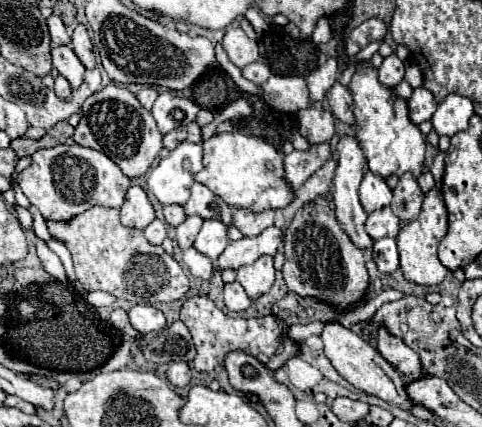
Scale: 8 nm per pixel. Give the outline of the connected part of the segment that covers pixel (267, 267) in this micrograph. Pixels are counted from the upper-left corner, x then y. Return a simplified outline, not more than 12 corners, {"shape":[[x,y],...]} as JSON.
{"shape":[[272,257],[240,267],[236,281],[250,299],[274,285]]}

